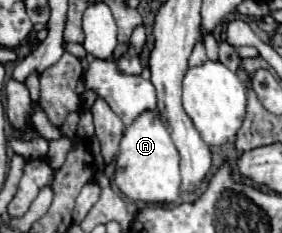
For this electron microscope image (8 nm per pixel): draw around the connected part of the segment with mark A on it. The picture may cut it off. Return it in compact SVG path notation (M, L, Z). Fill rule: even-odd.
M153 110L141 112L131 126L125 128L121 138L115 184L133 202L175 202L179 198L181 172L179 172L179 152L165 130L161 118Z

